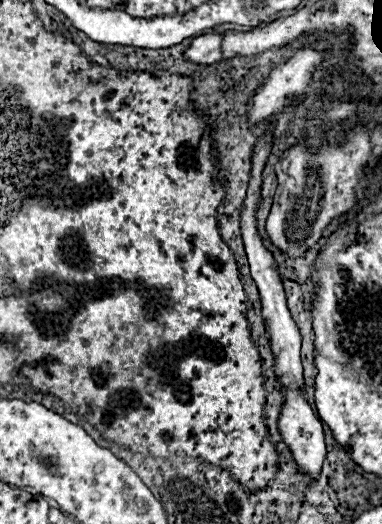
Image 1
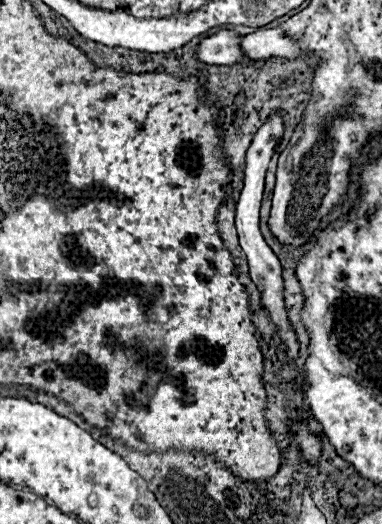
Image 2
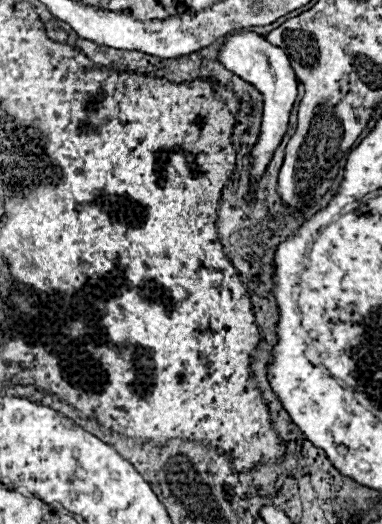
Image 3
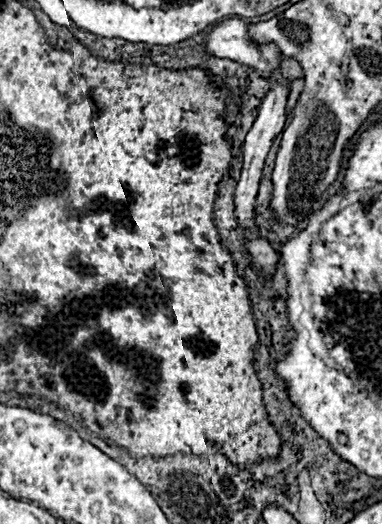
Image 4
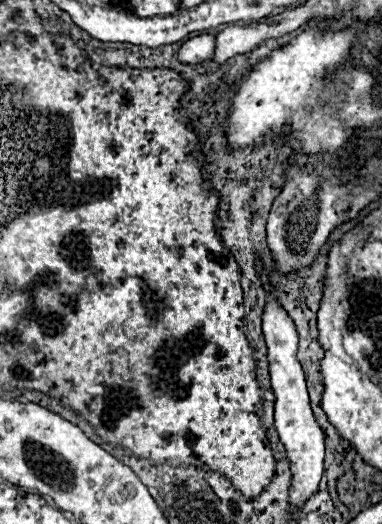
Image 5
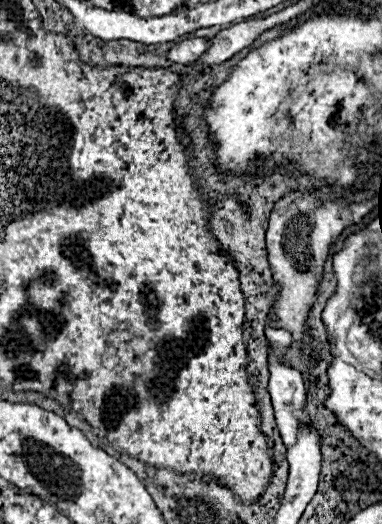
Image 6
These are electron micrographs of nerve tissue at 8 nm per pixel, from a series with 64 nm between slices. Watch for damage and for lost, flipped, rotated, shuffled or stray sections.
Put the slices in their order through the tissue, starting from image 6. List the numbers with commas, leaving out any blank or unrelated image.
6, 5, 1, 2, 4, 3

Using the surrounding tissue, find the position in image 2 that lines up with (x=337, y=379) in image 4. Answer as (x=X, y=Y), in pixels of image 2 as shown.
(x=339, y=389)

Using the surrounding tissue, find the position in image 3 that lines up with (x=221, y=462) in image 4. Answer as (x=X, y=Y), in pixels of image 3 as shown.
(x=223, y=472)

